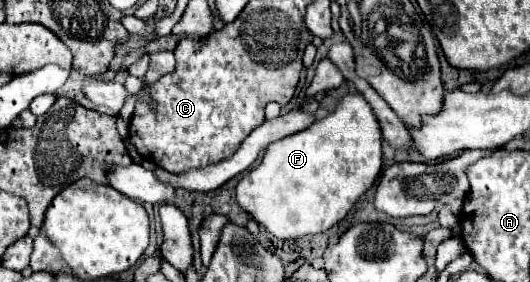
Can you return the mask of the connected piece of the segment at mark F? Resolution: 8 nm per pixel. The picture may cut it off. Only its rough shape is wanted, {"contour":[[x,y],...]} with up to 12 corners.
{"contour":[[362,92],[268,146],[236,200],[276,238],[340,222],[382,170]]}

